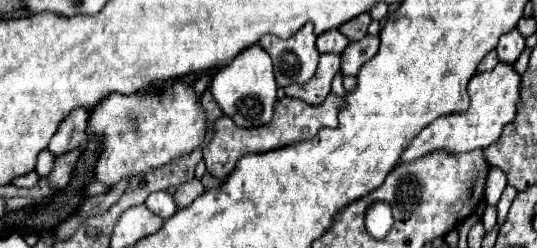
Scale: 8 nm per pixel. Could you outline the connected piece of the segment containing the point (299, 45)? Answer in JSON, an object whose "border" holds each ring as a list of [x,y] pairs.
{"border":[[[305,24],[295,36],[287,38],[287,40],[281,40],[277,36],[263,36],[259,40],[259,46],[271,56],[273,60],[273,68],[275,68],[275,78],[277,78],[277,84],[279,86],[289,86],[289,84],[303,84],[307,80],[311,80],[311,76],[315,74],[317,70],[317,64],[319,64],[319,52],[317,52],[317,46],[315,46],[315,32],[313,32],[313,24]]]}

